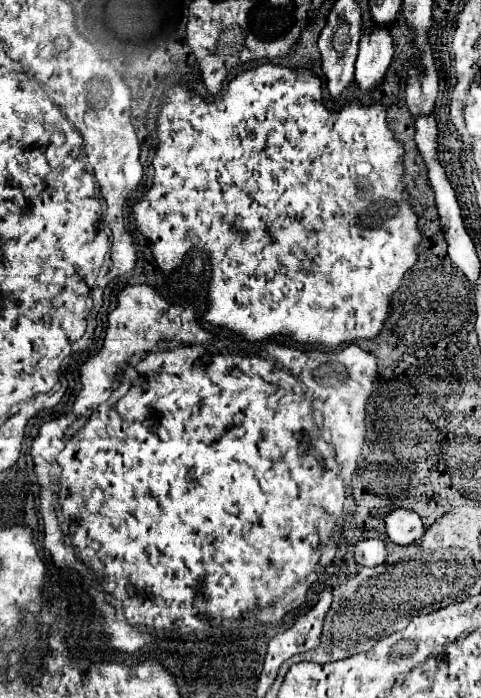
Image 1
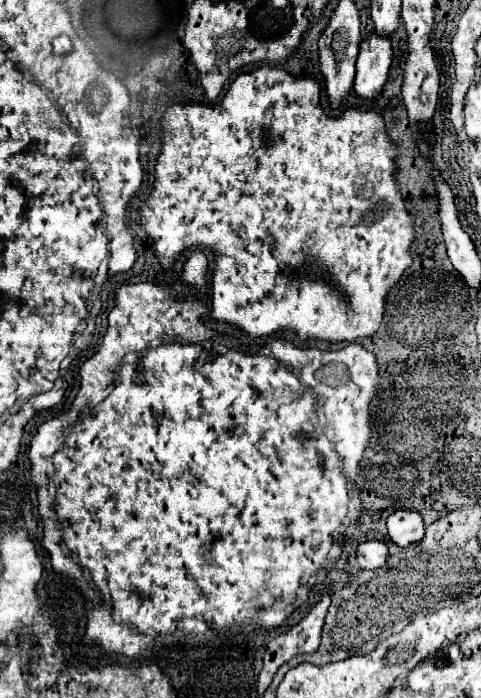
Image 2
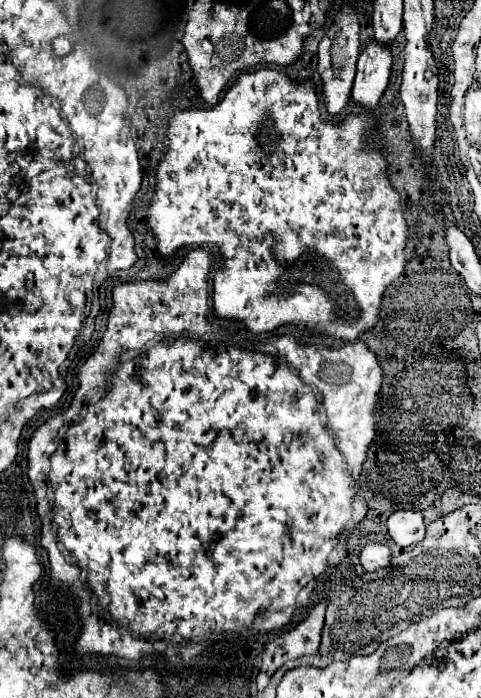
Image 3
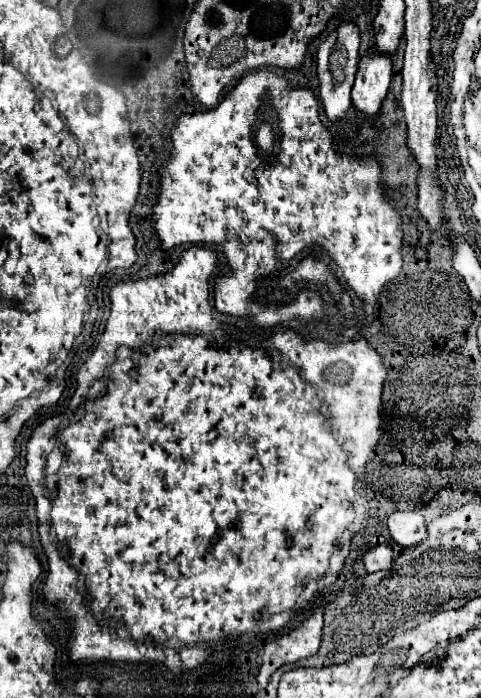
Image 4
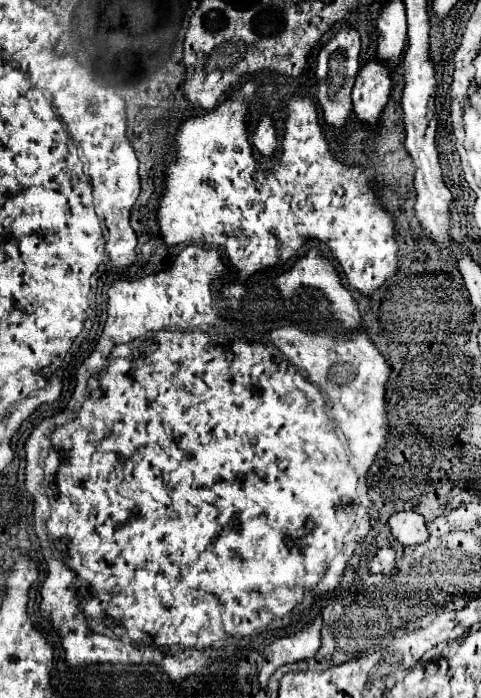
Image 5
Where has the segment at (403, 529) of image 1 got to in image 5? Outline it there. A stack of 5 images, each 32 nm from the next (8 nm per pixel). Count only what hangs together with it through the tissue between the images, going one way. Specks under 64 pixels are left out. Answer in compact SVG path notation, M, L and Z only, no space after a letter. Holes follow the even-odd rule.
M396 512L390 516L388 526L392 536L404 546L422 544L428 540L428 528L424 516L418 512Z

